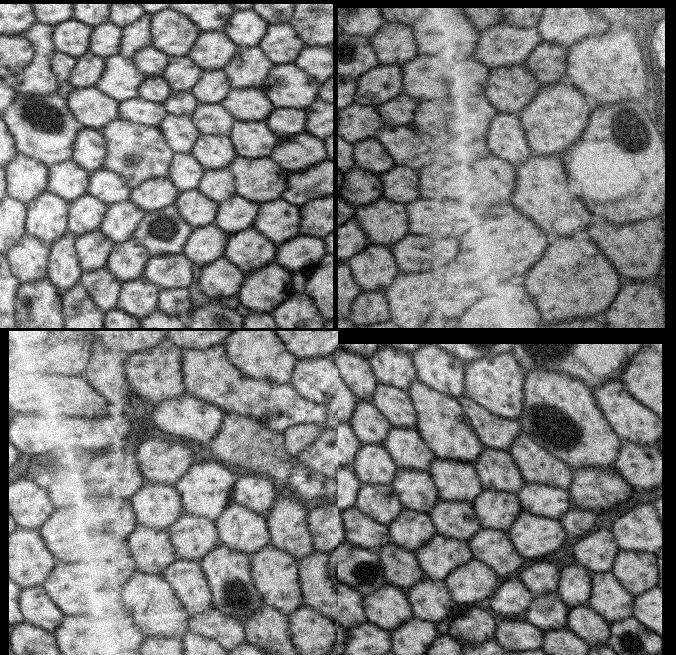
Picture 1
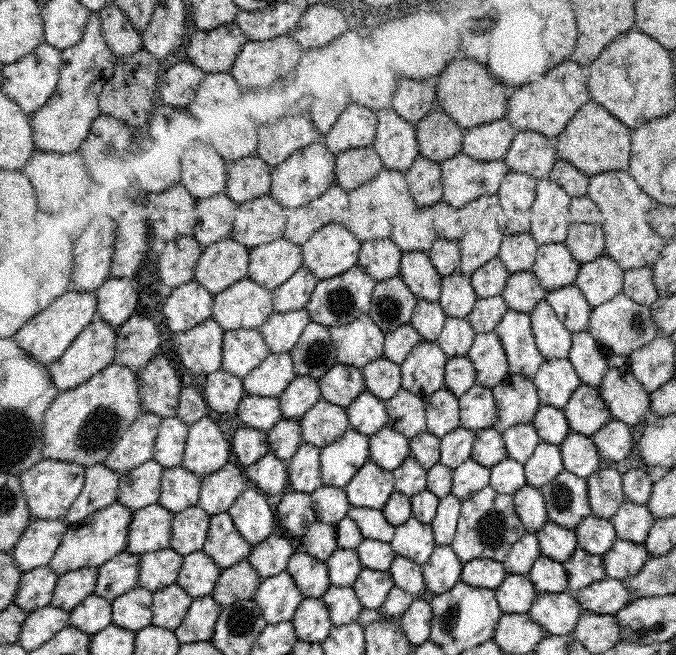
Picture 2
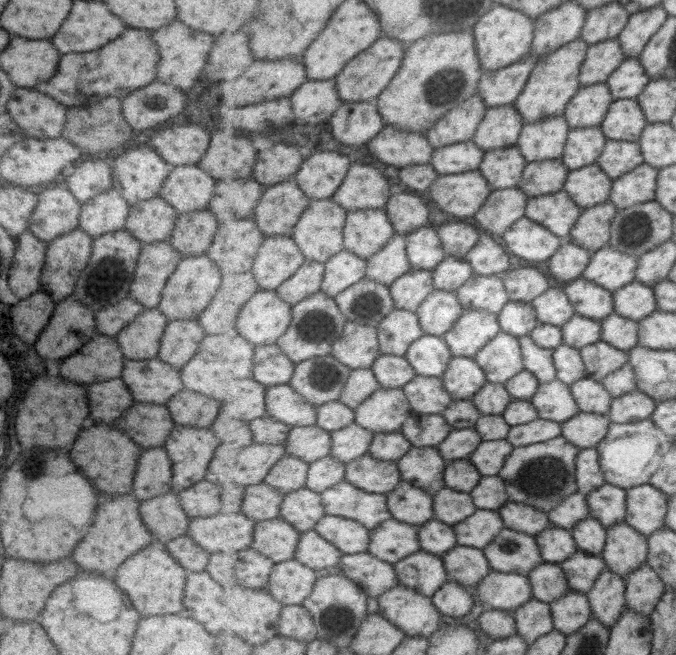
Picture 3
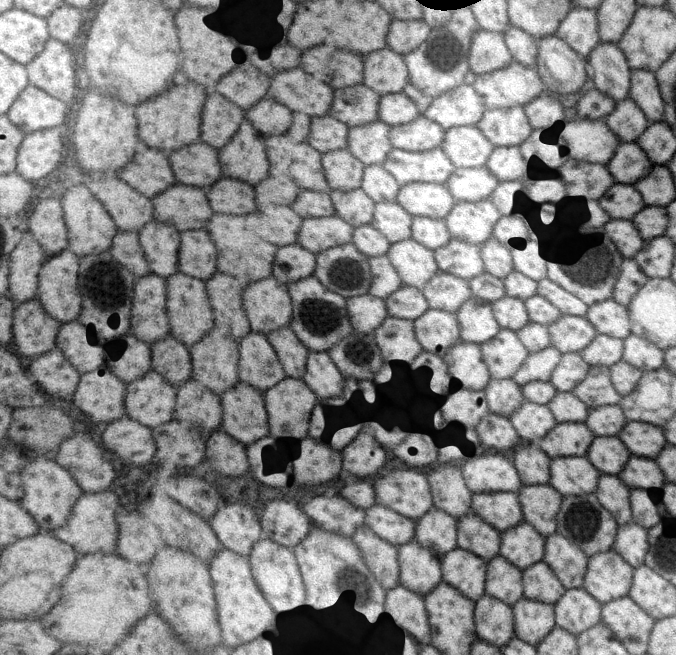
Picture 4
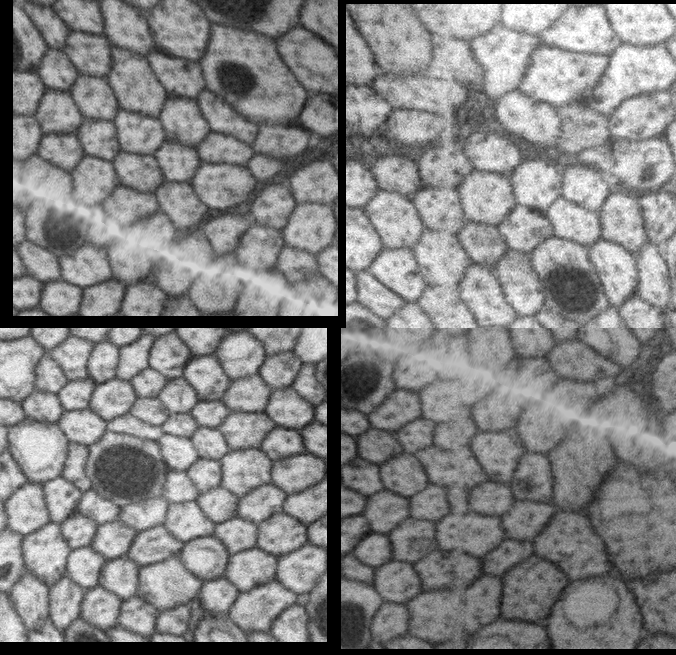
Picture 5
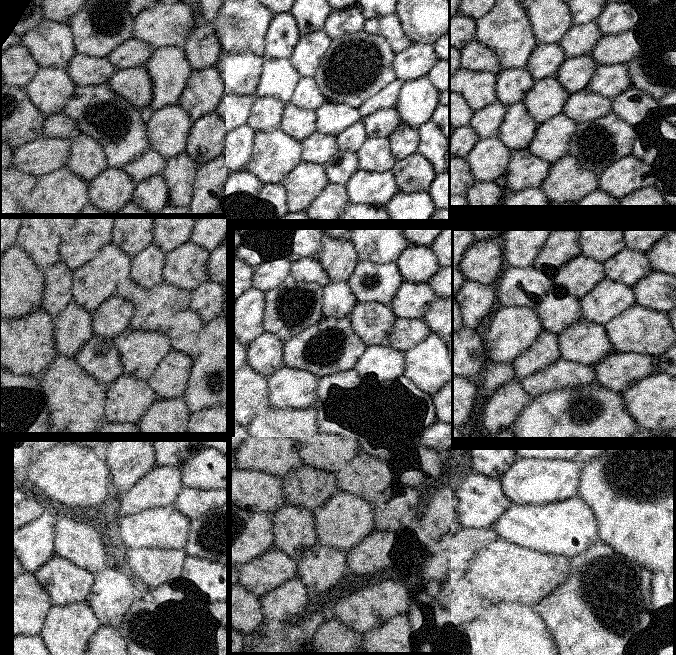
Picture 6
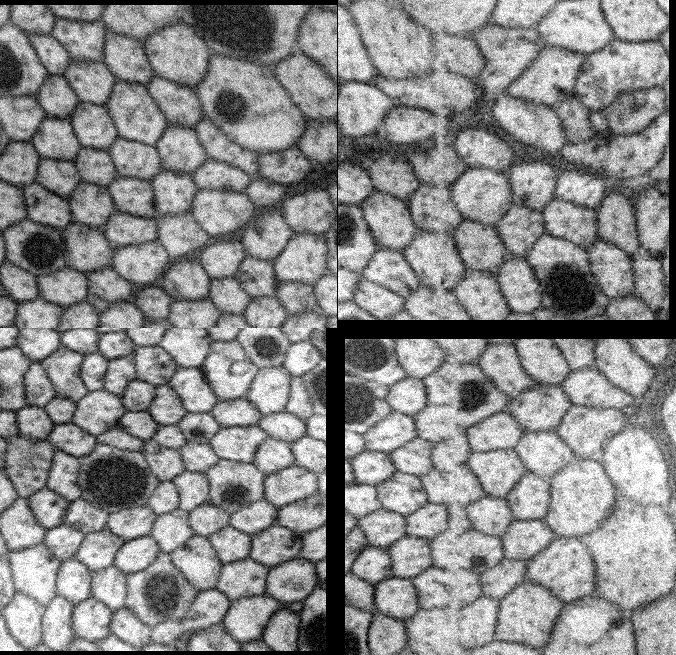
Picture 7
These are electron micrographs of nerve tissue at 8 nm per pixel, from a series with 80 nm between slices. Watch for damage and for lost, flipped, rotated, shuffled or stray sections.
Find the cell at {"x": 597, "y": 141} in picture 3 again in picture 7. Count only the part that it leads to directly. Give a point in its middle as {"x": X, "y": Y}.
{"x": 94, "y": 166}

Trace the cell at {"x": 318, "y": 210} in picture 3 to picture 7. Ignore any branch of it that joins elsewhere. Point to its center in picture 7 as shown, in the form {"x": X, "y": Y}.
{"x": 346, "y": 242}

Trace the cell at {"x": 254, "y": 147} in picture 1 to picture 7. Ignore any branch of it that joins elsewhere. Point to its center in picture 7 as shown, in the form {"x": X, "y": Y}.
{"x": 233, "y": 485}

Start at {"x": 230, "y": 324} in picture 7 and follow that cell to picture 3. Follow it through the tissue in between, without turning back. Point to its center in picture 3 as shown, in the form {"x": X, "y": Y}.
{"x": 441, "y": 310}

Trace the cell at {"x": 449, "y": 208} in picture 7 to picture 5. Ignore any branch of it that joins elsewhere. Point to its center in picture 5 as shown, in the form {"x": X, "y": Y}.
{"x": 440, "y": 210}

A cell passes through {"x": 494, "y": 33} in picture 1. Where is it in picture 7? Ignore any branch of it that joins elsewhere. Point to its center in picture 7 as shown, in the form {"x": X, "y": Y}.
{"x": 543, "y": 408}

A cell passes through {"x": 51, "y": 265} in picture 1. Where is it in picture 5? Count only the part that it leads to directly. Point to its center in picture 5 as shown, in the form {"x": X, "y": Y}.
{"x": 65, "y": 599}

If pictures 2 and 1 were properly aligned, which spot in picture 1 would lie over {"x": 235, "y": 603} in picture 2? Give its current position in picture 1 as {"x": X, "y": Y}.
{"x": 384, "y": 571}

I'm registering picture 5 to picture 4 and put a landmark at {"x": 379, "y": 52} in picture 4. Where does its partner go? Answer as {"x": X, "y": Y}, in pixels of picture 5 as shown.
{"x": 409, "y": 596}

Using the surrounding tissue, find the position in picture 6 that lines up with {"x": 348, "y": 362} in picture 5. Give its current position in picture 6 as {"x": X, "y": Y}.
{"x": 318, "y": 312}

